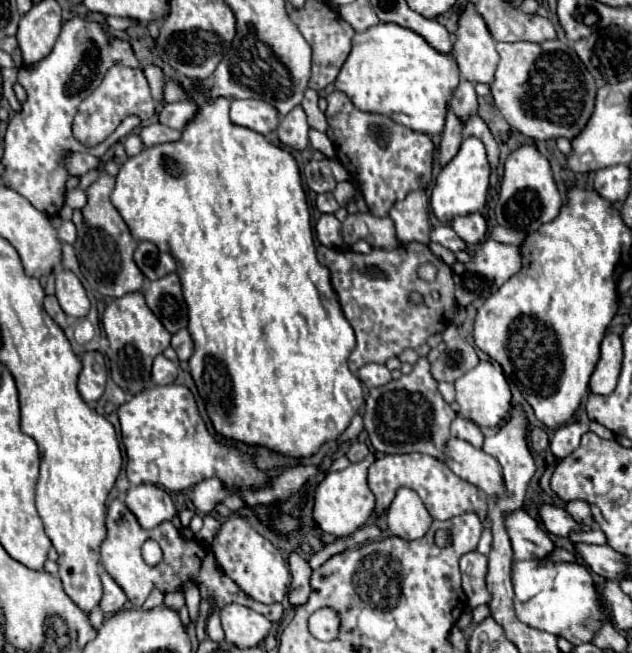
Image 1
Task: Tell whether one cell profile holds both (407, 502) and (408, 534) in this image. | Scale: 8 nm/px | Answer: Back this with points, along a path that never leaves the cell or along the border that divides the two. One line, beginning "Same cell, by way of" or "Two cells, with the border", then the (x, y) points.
Same cell, by way of (409, 518)

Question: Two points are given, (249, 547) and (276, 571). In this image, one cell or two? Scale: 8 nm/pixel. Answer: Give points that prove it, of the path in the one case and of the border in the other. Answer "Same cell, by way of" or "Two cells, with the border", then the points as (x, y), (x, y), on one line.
Same cell, by way of (264, 558)

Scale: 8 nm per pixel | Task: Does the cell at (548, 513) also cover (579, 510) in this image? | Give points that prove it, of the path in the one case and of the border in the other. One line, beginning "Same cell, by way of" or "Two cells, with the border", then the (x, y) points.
Two cells, with the border (565, 509), (570, 514), (570, 517), (573, 517), (573, 520), (575, 522), (578, 522), (578, 525), (582, 526), (582, 529), (584, 531)

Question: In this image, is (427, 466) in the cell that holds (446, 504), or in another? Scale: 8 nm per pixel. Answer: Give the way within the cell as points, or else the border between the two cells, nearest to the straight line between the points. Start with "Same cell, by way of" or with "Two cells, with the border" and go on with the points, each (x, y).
Same cell, by way of (452, 494), (445, 485), (436, 466)

